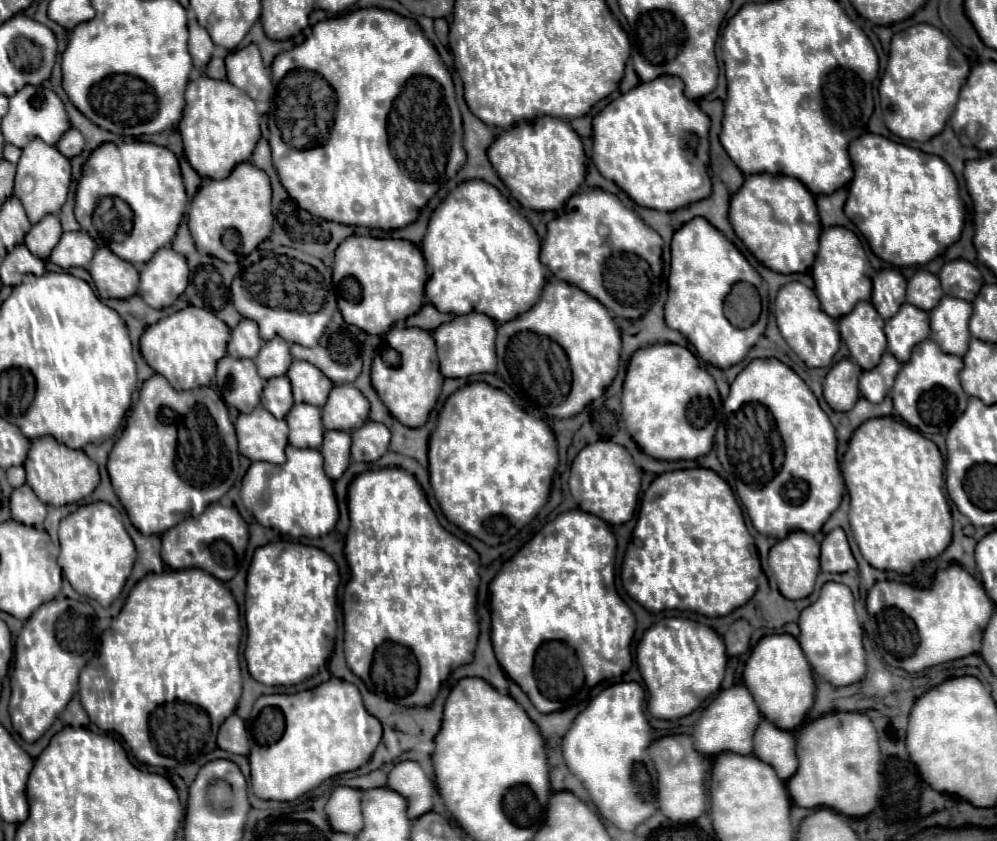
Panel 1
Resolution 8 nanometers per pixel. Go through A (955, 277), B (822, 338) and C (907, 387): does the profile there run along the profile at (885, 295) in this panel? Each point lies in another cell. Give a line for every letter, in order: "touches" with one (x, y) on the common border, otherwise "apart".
A: apart
B: apart
C: apart

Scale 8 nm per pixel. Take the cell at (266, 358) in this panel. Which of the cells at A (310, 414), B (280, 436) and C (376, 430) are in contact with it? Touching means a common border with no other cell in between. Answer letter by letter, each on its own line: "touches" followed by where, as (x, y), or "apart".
A: apart
B: apart
C: apart

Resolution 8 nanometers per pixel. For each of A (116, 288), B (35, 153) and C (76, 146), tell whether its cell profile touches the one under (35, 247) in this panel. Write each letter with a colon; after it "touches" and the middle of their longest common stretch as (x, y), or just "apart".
A: apart
B: touches (43, 217)
C: apart

